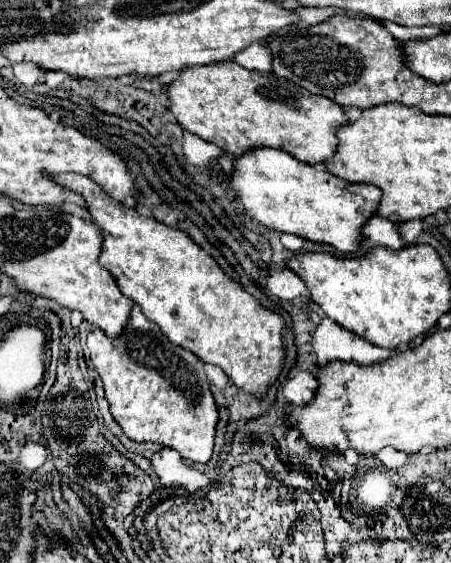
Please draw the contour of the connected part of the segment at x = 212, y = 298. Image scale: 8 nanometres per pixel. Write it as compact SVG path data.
M44 173L44 177L84 197L92 223L102 231L100 267L112 273L120 291L138 303L142 313L154 321L174 345L190 349L204 363L222 367L246 393L262 397L268 391L284 363L284 321L278 313L264 309L184 231L172 229L154 217L144 217L134 207L122 205L84 175Z

